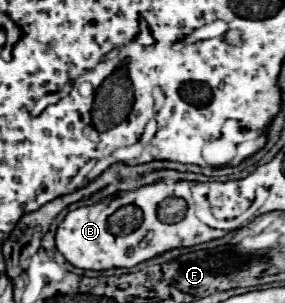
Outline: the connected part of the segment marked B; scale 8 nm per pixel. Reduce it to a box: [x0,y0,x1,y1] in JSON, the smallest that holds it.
[56,182,226,272]

